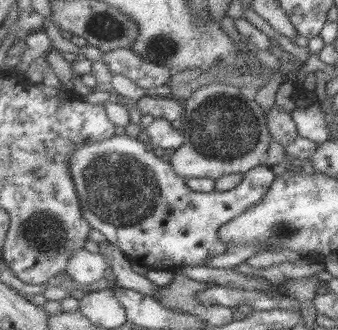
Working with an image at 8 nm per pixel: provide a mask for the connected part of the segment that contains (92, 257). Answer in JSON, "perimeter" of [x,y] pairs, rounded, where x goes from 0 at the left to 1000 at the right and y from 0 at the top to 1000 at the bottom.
{"perimeter":[[[243,758],[204,785],[195,824],[222,861],[275,861],[314,842],[325,815],[325,797],[305,770]]]}

